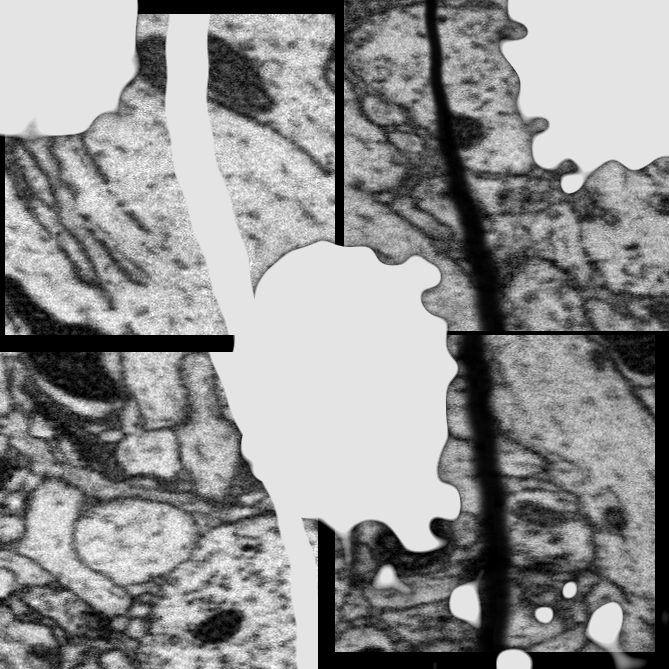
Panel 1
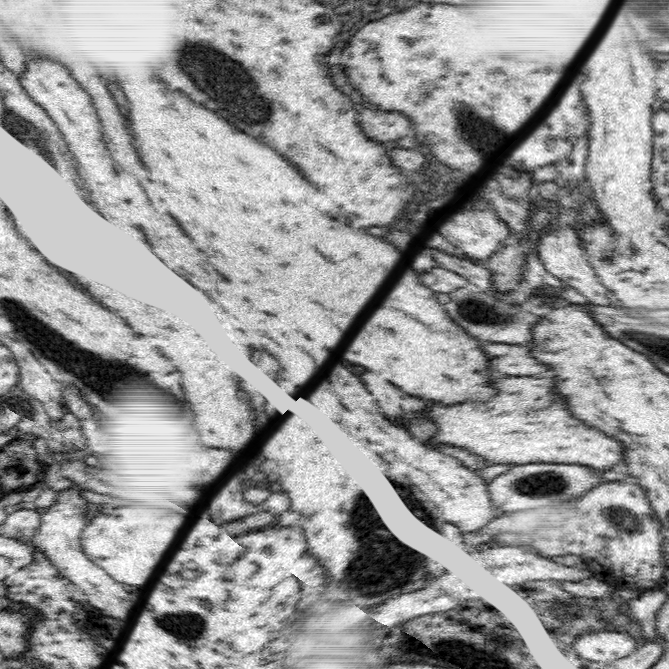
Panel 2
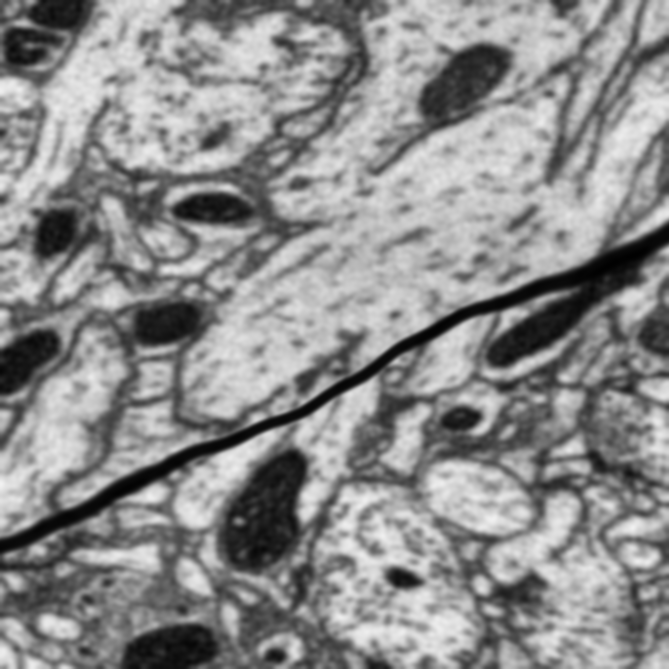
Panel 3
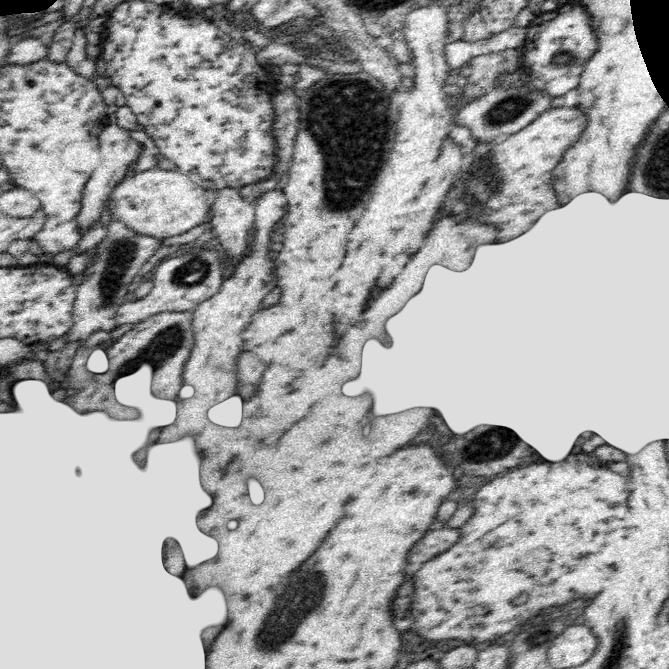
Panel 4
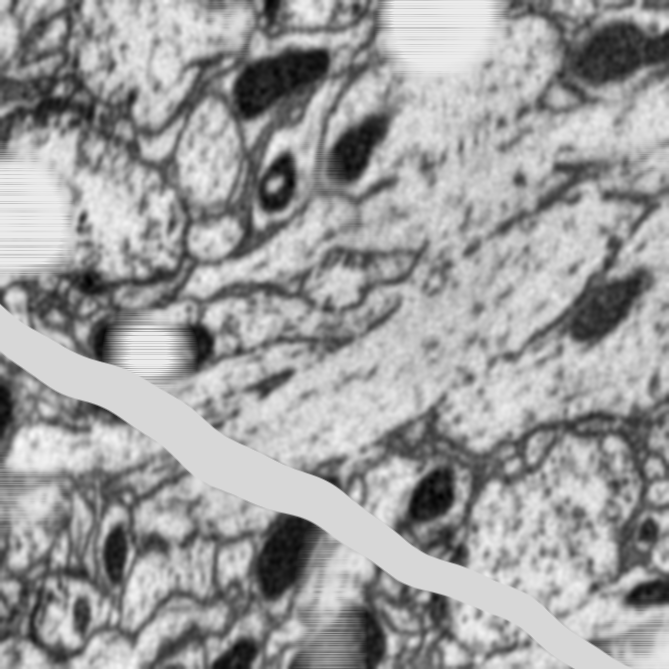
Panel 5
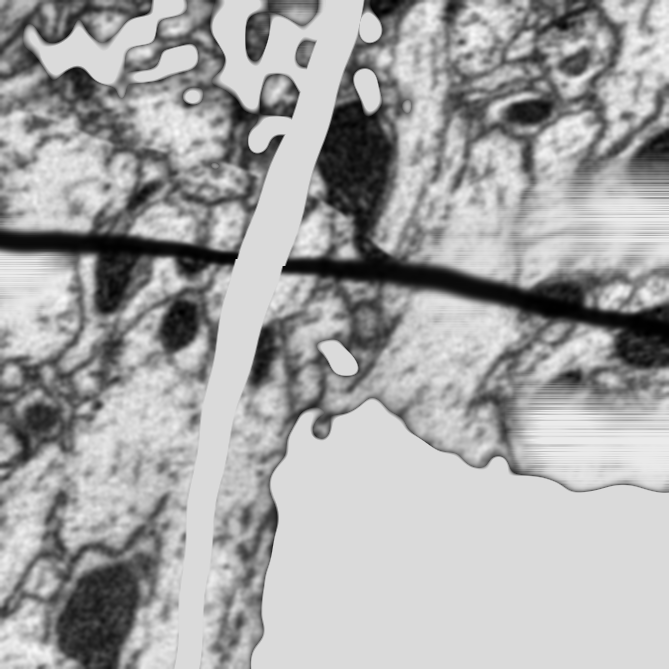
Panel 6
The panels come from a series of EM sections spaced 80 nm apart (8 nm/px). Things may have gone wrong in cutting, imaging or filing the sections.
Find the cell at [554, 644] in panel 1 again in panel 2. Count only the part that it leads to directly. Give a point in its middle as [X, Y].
[638, 664]

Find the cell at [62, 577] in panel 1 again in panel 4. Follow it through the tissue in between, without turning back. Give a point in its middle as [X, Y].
[119, 147]

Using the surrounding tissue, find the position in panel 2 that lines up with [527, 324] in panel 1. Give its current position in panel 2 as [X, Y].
[541, 327]

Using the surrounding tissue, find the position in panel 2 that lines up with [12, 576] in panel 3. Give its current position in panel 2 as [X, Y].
[663, 596]

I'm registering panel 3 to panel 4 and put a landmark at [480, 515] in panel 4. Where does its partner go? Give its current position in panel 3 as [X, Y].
[235, 138]

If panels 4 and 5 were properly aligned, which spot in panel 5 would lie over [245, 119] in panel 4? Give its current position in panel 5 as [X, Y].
[119, 259]

